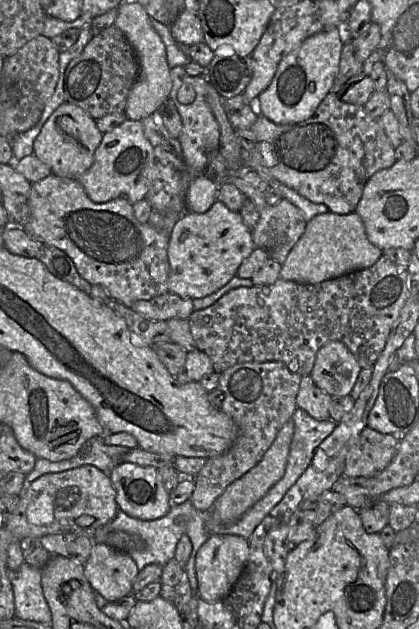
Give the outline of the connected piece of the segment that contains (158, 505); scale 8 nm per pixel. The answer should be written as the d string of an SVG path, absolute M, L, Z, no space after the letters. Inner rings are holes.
M121 462L110 472L110 480L116 490L116 502L120 510L133 518L155 520L165 516L171 506L170 494L154 467L143 467L134 463Z

